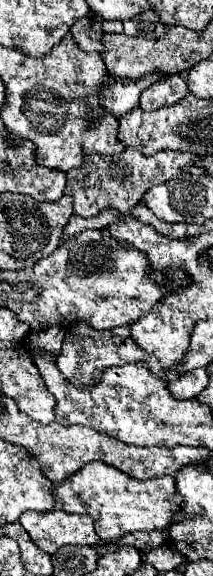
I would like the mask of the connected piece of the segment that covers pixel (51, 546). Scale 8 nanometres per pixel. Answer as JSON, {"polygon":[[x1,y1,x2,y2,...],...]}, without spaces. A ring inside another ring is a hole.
{"polygon":[[55,510,53,514,29,512,23,514,19,522,27,530,31,540,39,546,39,550,49,556,65,544,93,546,95,542,99,542,89,516,75,516,63,510]]}

